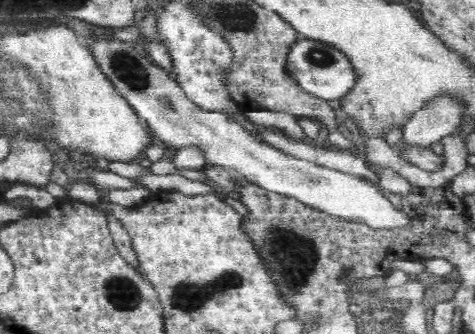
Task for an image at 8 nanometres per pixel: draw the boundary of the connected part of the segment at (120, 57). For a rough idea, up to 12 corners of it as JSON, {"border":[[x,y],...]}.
{"border":[[137,45],[90,54],[157,139],[315,212],[405,228],[381,187],[199,110]]}

